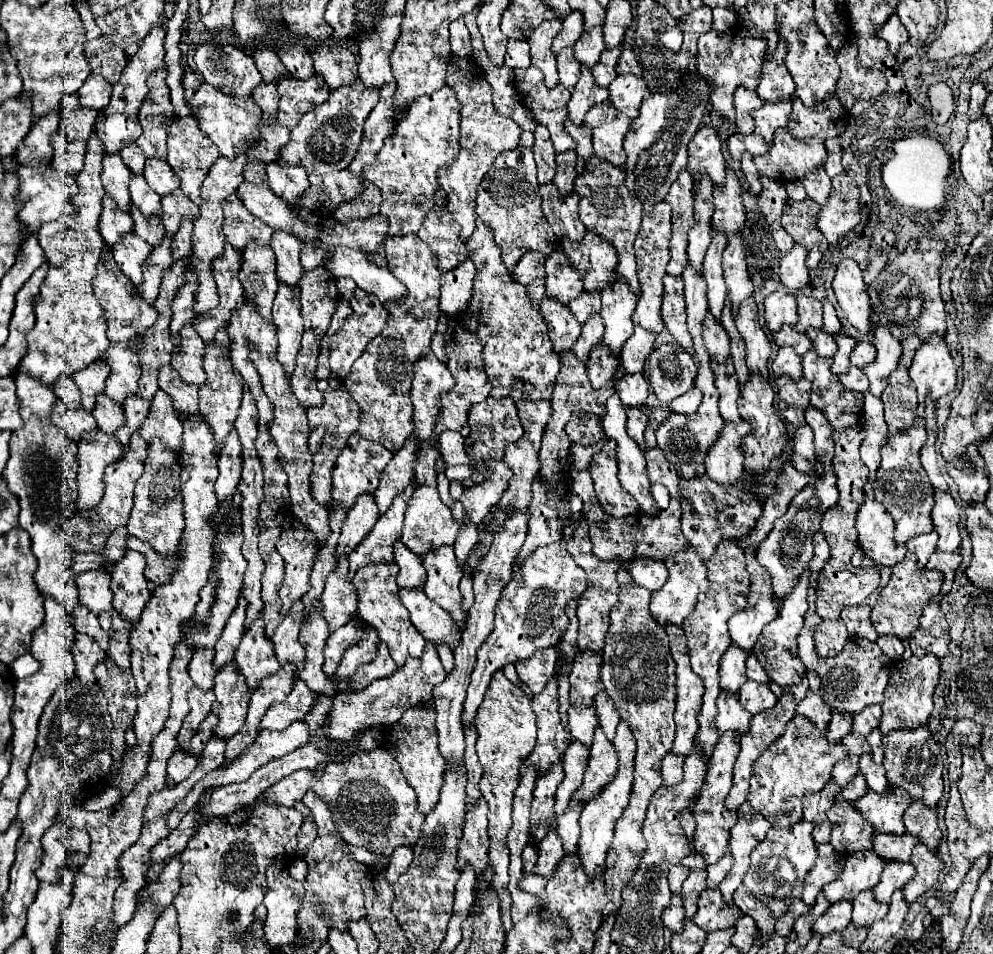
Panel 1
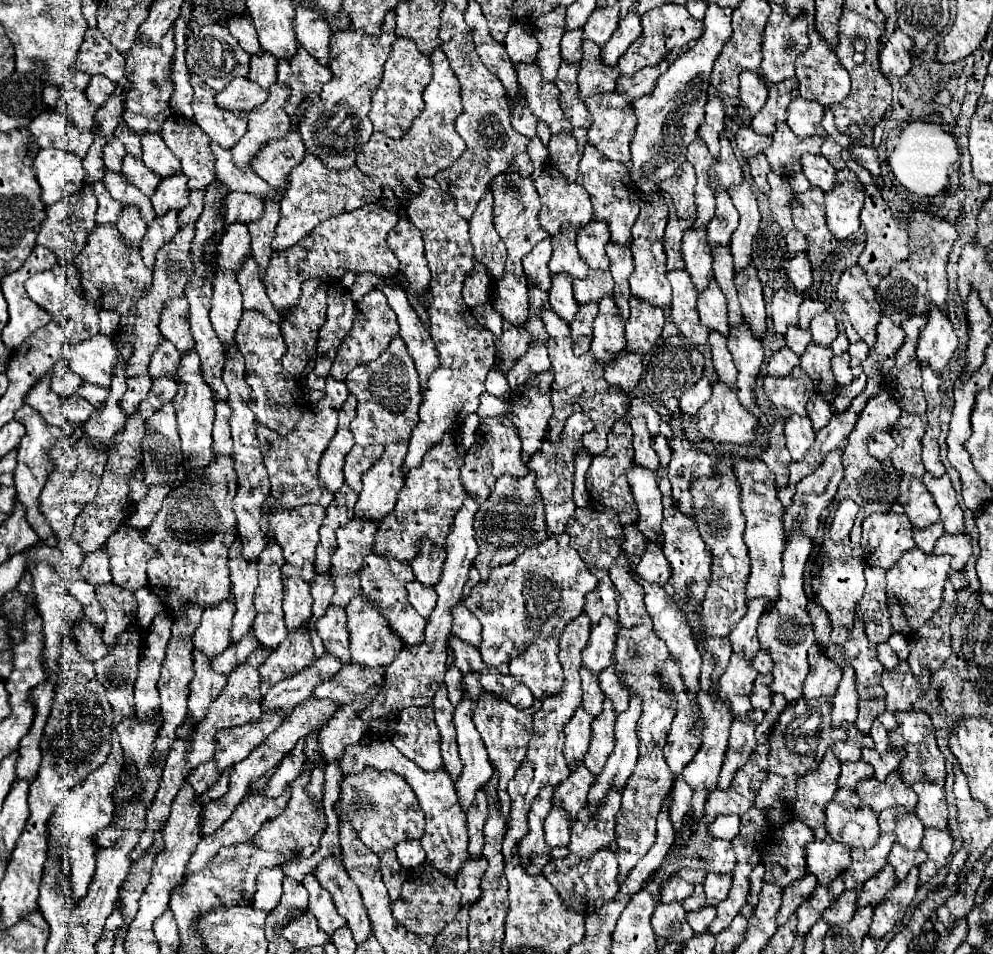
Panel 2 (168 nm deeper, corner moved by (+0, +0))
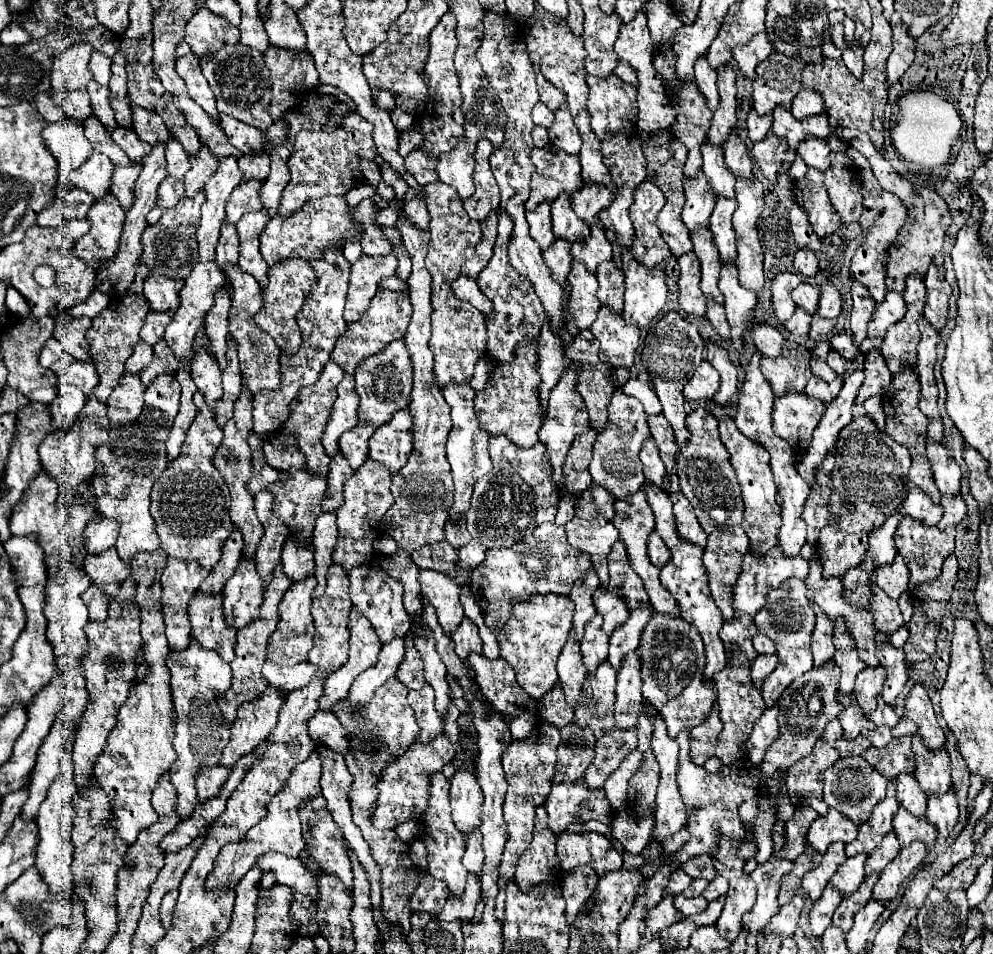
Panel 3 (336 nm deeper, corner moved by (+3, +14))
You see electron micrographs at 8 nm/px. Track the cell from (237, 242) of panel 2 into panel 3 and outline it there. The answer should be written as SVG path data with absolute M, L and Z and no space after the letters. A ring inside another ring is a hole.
M239 184L227 202L227 218L231 224L237 224L243 214L259 210L259 188L261 184Z

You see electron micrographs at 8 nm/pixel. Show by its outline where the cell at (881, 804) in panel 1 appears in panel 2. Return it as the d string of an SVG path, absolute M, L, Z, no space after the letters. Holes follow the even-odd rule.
M898 770L889 774L884 782L878 782L876 778L864 778L856 786L858 796L872 806L874 812L882 812L892 806L906 806L908 810L916 808L918 796L912 788L908 788L902 778L898 778Z

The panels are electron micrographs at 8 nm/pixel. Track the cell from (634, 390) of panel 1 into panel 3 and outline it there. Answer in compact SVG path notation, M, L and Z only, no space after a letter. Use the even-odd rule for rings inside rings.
M601 308L591 326L593 336L601 342L599 358L613 368L631 368L639 346L639 328L623 322L621 316Z

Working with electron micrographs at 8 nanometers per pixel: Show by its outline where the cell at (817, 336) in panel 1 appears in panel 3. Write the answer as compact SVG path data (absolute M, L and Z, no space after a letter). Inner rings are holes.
M825 282L821 286L821 298L819 298L819 306L817 306L817 316L821 318L837 318L841 312L841 296L837 292L837 288L829 282Z

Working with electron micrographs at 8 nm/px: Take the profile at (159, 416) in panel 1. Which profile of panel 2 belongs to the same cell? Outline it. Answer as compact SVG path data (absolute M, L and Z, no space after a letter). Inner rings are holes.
M154 378L150 394L146 396L146 400L140 406L142 418L148 420L164 402L170 402L174 398L176 390L178 390L178 384L174 382L174 378Z

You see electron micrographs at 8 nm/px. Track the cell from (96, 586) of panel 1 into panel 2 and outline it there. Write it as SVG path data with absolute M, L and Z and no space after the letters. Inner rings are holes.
M104 548L96 550L96 552L88 552L86 558L84 558L84 564L80 568L82 576L86 578L86 582L90 582L96 588L102 586L102 584L112 582L108 560L110 560L110 556L104 552Z

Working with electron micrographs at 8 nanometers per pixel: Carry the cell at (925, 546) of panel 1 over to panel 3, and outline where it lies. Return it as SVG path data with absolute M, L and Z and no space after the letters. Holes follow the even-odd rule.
M911 488L903 500L903 514L927 526L935 526L943 516L943 508L939 504L933 504L927 494L919 492L919 488Z

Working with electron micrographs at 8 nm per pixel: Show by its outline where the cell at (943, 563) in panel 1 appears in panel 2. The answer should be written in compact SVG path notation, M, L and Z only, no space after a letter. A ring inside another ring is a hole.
M944 534L936 540L934 554L936 556L950 554L952 556L952 570L962 570L972 554L970 538L966 534Z

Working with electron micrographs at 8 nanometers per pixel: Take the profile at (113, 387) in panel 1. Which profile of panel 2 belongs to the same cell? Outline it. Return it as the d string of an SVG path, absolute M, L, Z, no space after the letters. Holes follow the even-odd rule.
M96 334L94 338L80 342L78 346L70 346L70 350L66 350L66 360L72 372L76 372L82 380L110 388L118 350L114 348L110 336Z

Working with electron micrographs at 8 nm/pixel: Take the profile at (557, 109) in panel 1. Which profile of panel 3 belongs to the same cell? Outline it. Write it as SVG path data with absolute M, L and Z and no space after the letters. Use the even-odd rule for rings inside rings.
M537 72L537 88L539 88L539 98L541 102L551 108L551 112L555 112L563 102L565 102L565 96L563 92L559 92L549 80L545 80L539 72Z

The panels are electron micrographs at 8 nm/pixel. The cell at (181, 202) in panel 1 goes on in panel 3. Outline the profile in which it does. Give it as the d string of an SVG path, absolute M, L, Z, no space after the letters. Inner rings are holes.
M169 140L165 144L165 160L167 160L167 176L175 180L183 180L189 170L189 156L177 140Z

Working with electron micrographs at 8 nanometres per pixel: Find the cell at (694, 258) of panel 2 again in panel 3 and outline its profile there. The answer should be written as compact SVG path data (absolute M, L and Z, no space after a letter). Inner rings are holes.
M703 174L695 176L695 180L685 178L683 186L685 186L685 198L687 198L681 212L683 224L687 226L689 232L707 228L709 216L715 206L715 198L711 196L711 192L707 192L707 178Z

